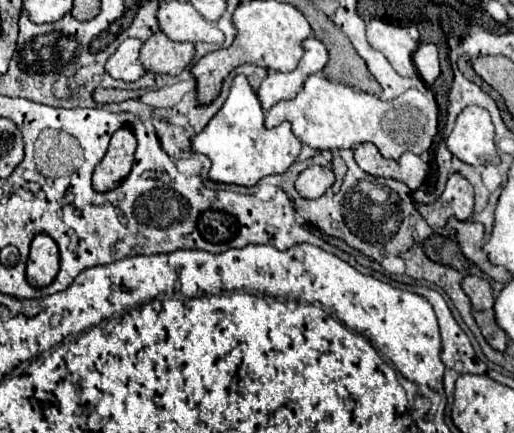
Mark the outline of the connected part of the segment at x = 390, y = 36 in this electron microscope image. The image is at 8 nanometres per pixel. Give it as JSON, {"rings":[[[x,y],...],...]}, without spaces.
{"rings":[[[372,20],[366,28],[368,42],[380,50],[400,76],[416,74],[412,54],[418,48],[420,34],[415,24],[394,25],[382,20]]]}

